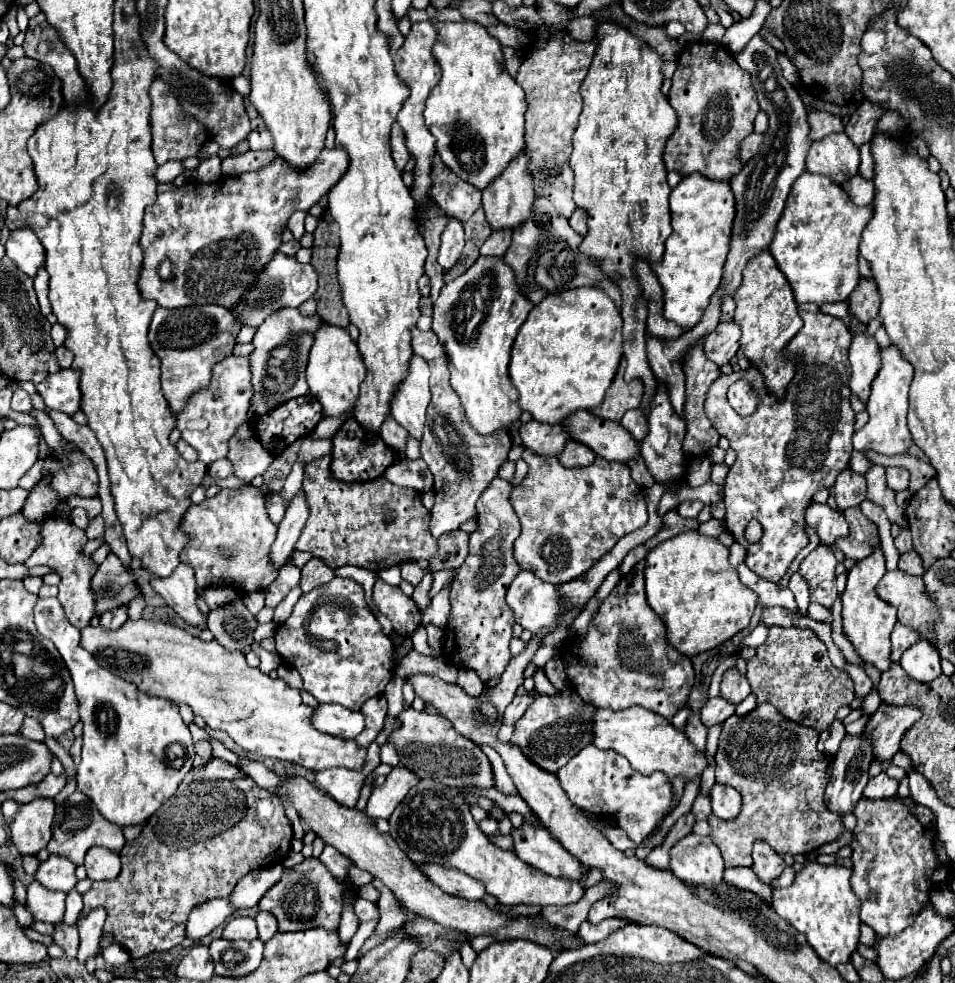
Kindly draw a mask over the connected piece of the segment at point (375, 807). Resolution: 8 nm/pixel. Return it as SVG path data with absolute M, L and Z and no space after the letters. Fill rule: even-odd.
M394 766L392 772L386 776L384 784L380 788L374 788L370 794L370 800L366 804L366 814L374 818L388 820L392 810L404 800L410 788L414 788L420 782L416 774L412 774L408 768Z

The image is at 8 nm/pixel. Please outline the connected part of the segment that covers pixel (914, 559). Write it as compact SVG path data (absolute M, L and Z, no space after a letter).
M910 550L910 552L906 552L906 554L900 556L898 568L900 568L902 572L906 572L906 574L914 574L914 576L922 576L922 574L926 572L926 570L924 570L924 562L922 562L922 558L920 558L914 550Z

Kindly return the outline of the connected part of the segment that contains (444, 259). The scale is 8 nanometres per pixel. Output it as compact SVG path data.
M448 218L448 224L442 232L442 244L438 252L438 262L444 270L452 268L460 258L464 248L464 226L456 218Z

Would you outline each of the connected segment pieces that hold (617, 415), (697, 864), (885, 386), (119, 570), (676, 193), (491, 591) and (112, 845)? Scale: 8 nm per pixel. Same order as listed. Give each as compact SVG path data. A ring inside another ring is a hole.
M624 358L620 360L618 372L616 372L616 376L614 376L614 380L606 392L602 406L592 410L596 416L618 422L626 410L640 406L642 396L644 396L644 384L640 380L632 380L630 384L626 384L622 374L624 374Z
M688 834L680 842L674 844L670 850L670 866L672 874L680 878L688 886L704 886L708 890L714 890L716 886L722 884L722 874L724 874L724 860L720 858L720 850L714 846L714 842L706 836L696 836Z
M894 346L882 348L882 368L872 382L872 394L868 398L868 414L870 420L864 428L854 432L854 450L874 450L886 456L908 454L912 446L912 436L907 426L907 412L909 407L908 394L912 382L912 366L896 352Z
M108 554L108 558L98 566L98 572L92 578L92 590L98 600L96 614L128 604L136 596L134 582L116 554Z
M688 174L670 192L672 234L666 240L666 252L658 262L650 264L664 290L664 318L676 322L684 332L700 322L710 296L716 292L724 258L728 254L728 238L734 218L734 198L728 182L712 182L700 174Z
M494 478L476 502L478 528L470 534L468 558L458 568L456 580L452 582L452 612L444 628L444 658L458 668L472 668L482 682L502 676L512 658L508 644L512 640L514 614L506 604L506 590L520 572L512 556L512 544L520 534L520 522L510 506L510 492L512 484L508 480Z
M76 790L62 806L56 808L56 816L54 816L54 824L52 824L52 840L48 842L48 850L52 854L64 854L66 858L70 858L74 864L80 866L84 862L84 854L88 848L104 846L112 852L120 852L124 844L126 844L126 838L122 834L122 828L116 824L110 824L96 810L96 806L92 806L90 798L84 796L82 792Z

